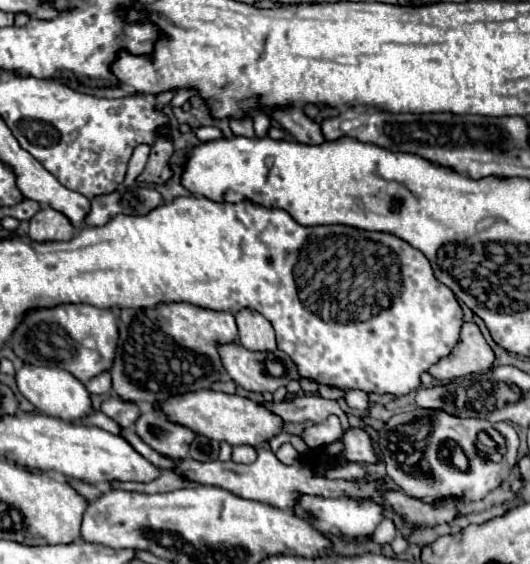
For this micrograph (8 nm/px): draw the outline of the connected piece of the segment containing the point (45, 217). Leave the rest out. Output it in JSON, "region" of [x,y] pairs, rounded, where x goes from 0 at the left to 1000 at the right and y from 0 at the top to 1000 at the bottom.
{"region":[[[81,367],[55,392],[55,420],[62,427],[130,427],[138,413],[134,392],[96,367]]]}

